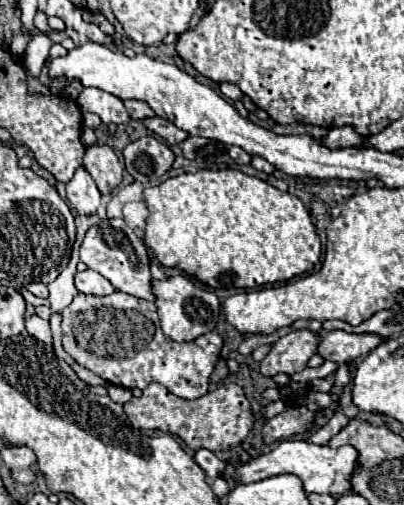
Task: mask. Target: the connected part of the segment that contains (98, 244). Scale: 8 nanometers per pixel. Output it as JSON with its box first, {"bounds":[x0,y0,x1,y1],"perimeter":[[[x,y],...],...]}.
{"bounds":[81,225,155,301],"perimeter":[[[93,225],[87,235],[85,235],[85,241],[81,245],[81,261],[101,273],[103,277],[107,277],[111,281],[111,285],[117,289],[117,291],[123,291],[123,293],[129,293],[129,295],[135,295],[135,297],[141,297],[141,299],[147,299],[147,301],[155,301],[155,295],[151,291],[151,273],[149,273],[149,257],[147,257],[147,247],[141,243],[139,239],[139,249],[131,255],[127,255],[125,251],[121,249],[111,249],[105,239],[103,239],[103,233],[97,225]]]}

